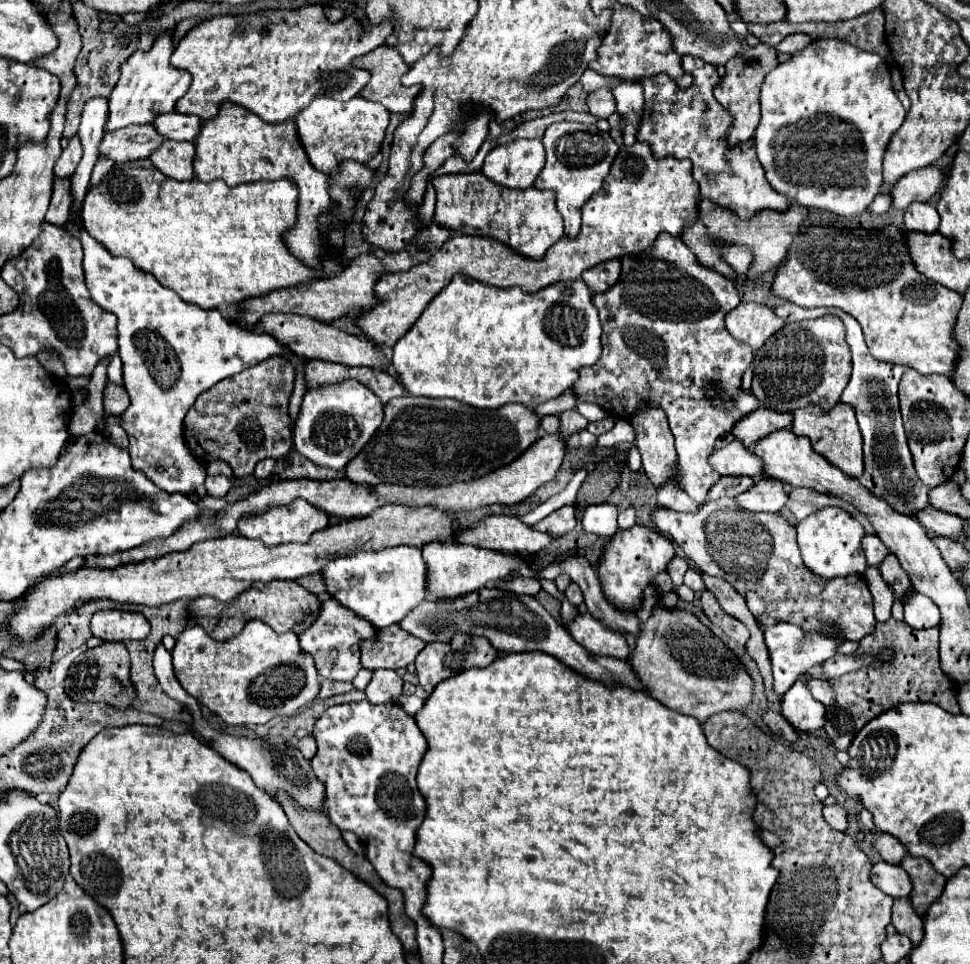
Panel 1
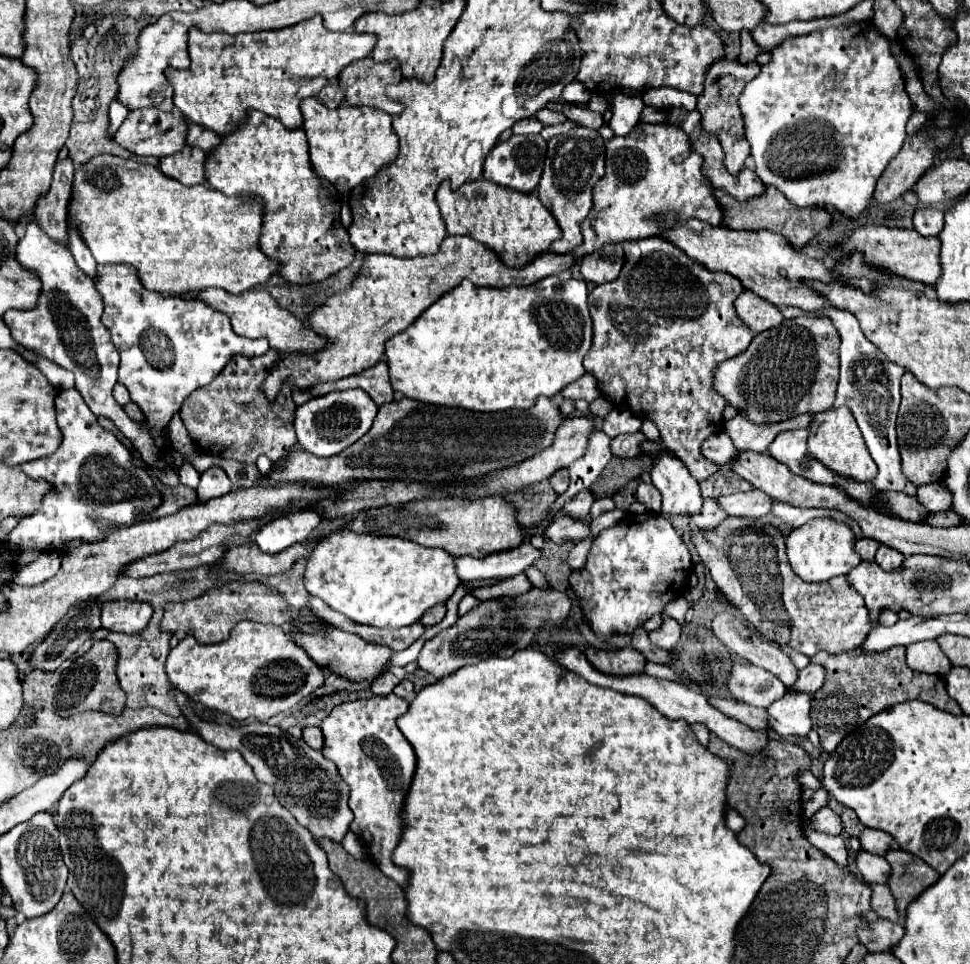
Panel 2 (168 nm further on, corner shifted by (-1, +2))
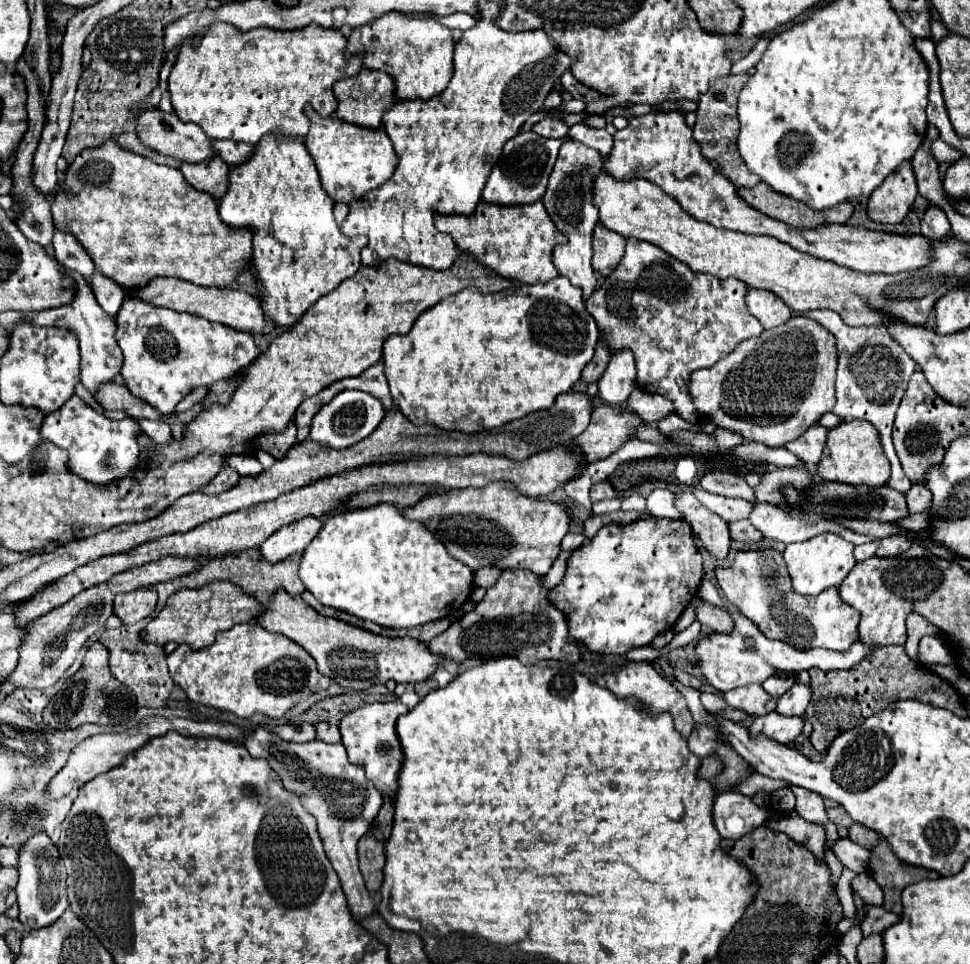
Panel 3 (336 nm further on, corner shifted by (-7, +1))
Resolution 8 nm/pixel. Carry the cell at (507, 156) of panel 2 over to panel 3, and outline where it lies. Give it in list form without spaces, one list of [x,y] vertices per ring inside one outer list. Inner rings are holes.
[[[518,132],[514,138],[506,142],[502,148],[502,156],[498,164],[494,164],[490,178],[482,190],[482,200],[488,204],[502,204],[502,206],[522,206],[538,202],[544,196],[548,176],[558,156],[562,140],[548,140],[536,132]]]

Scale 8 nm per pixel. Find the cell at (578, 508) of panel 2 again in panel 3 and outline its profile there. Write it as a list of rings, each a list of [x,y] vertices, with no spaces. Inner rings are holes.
[[[606,480],[606,482],[598,482],[594,484],[594,488],[590,490],[590,498],[592,502],[598,502],[598,500],[604,500],[604,498],[616,498],[618,496],[618,490]]]

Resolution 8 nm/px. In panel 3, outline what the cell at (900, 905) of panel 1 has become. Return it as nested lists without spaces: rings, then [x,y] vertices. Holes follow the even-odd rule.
[[[866,872],[854,876],[854,880],[852,880],[852,890],[854,890],[854,894],[858,894],[858,896],[864,900],[864,904],[882,906],[882,902],[884,902],[882,890],[880,890],[878,884],[874,882],[874,878],[872,878],[870,874],[866,874]]]

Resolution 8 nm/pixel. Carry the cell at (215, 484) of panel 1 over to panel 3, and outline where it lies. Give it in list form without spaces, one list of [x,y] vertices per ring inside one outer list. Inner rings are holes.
[[[226,466],[226,468],[222,468],[222,470],[216,474],[214,480],[210,480],[210,484],[206,484],[206,488],[204,488],[202,492],[206,492],[206,494],[226,492],[226,490],[234,488],[234,486],[238,484],[238,480],[240,480],[240,474],[234,472],[230,466]]]

